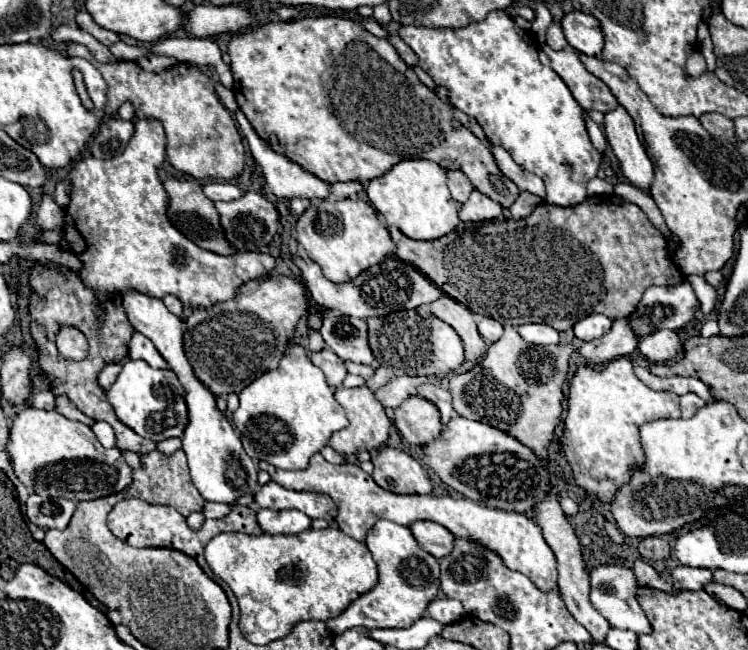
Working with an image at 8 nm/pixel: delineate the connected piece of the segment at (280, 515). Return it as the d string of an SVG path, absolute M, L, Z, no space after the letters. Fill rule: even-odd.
M258 510L258 524L266 534L300 534L310 528L310 518L298 510Z

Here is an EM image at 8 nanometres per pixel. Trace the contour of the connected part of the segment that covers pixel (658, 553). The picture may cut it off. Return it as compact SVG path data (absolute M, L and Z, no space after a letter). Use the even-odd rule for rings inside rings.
M646 536L646 538L642 538L640 544L638 544L638 552L640 552L642 558L656 562L656 560L668 558L670 546L668 546L668 542L666 542L664 538L660 538L660 536Z

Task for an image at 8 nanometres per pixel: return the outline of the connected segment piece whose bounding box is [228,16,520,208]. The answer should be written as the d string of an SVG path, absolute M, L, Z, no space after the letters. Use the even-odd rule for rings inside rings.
M340 16L270 22L236 34L228 44L228 54L234 76L232 90L252 128L276 152L284 152L284 156L328 184L350 180L366 184L400 160L422 158L442 168L460 168L476 190L504 208L510 208L520 192L496 168L498 164L488 144L454 118L452 106L442 102L416 78L388 40L376 38L360 22Z

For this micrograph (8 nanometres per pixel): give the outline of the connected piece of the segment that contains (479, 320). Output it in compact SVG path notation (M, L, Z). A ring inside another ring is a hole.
M476 316L476 324L486 342L496 342L502 336L502 324L498 320L492 320L490 316Z

